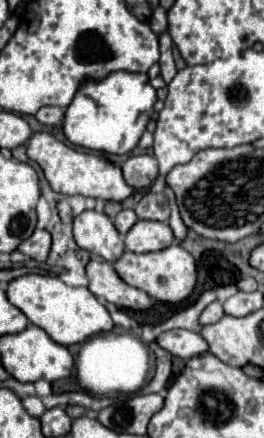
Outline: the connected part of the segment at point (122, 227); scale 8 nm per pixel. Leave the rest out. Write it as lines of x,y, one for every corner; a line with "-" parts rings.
122,210
122,212
118,212
118,216
114,218
114,226
116,226
116,230
118,230
122,236
124,236
136,222
138,222
138,216
136,216
134,210

